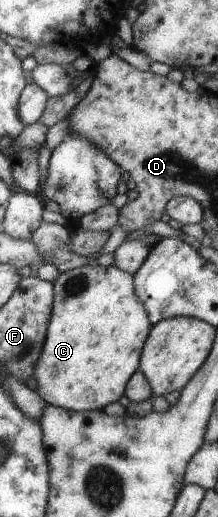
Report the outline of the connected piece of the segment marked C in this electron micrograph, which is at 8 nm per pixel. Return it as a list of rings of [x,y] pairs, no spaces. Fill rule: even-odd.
[[[92,263],[59,274],[52,282],[53,298],[43,348],[33,365],[37,394],[47,405],[71,412],[101,411],[124,394],[126,382],[138,369],[142,346],[152,327],[145,308],[135,298],[133,276],[115,266]]]

